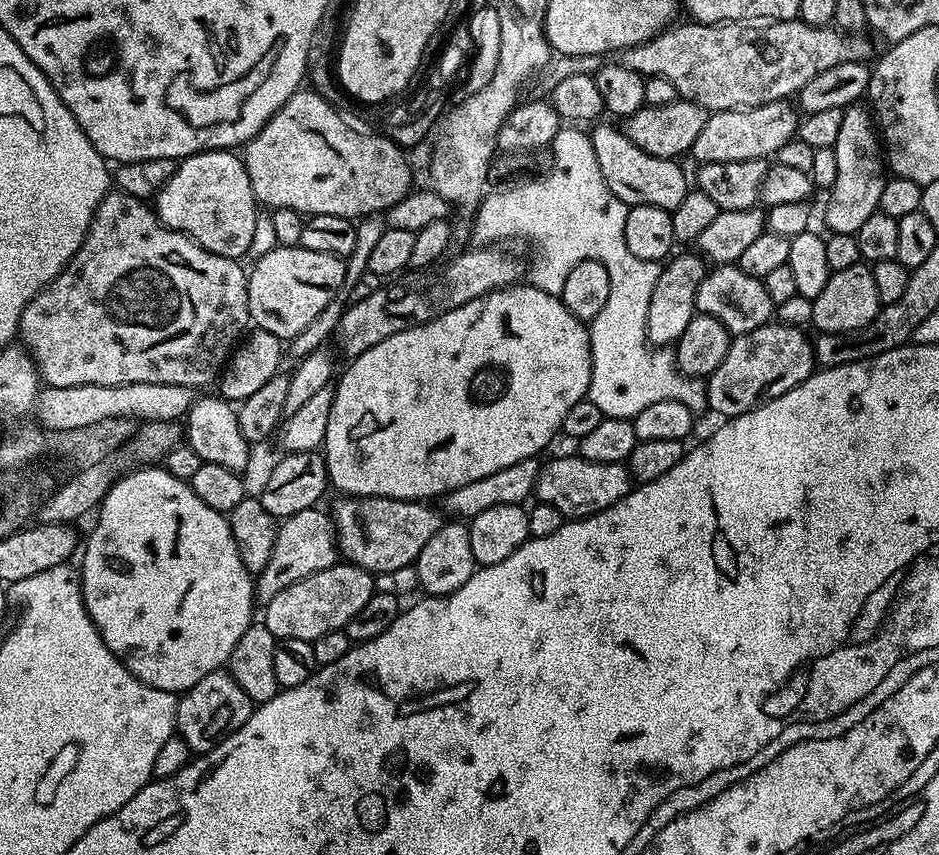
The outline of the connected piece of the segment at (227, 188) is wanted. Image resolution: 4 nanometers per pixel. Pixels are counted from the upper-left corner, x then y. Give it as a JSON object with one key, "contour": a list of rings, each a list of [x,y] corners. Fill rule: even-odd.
{"contour":[[[215,148],[185,156],[177,163],[176,173],[154,197],[154,211],[164,227],[191,236],[207,252],[240,260],[248,256],[254,238],[258,201],[243,159],[235,151]]]}

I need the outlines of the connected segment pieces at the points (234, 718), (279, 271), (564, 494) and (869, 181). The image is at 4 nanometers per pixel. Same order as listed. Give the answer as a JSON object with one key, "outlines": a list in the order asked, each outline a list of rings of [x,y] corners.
{"outlines":[[[[228,671],[206,674],[202,682],[194,682],[176,701],[176,732],[196,754],[207,754],[217,748],[226,737],[234,734],[250,718],[252,699],[234,682]]],[[[277,246],[251,265],[248,277],[248,315],[261,332],[292,342],[325,309],[343,285],[345,261],[334,254],[318,254],[299,246]]],[[[560,456],[557,460],[545,463],[536,479],[534,496],[539,503],[554,506],[565,518],[593,516],[595,512],[614,506],[627,496],[634,487],[632,473],[624,464],[610,462],[590,462],[585,456]]],[[[849,106],[844,109],[842,126],[838,130],[838,142],[836,143],[836,157],[838,158],[838,178],[834,178],[834,186],[827,193],[828,209],[824,212],[824,220],[828,223],[827,231],[838,234],[854,234],[870,214],[878,211],[882,190],[886,179],[886,156],[882,151],[882,137],[878,131],[878,125],[873,113],[867,107]]]]}

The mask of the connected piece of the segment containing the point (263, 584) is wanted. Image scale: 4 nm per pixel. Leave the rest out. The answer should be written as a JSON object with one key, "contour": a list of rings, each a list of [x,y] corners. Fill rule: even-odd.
{"contour":[[[323,507],[307,508],[298,510],[298,514],[290,514],[279,521],[274,538],[274,554],[270,554],[270,562],[266,562],[266,570],[262,570],[255,577],[256,602],[263,606],[274,598],[274,594],[279,594],[286,590],[286,586],[294,586],[302,578],[310,578],[310,574],[318,574],[318,570],[326,570],[338,562],[338,545],[336,542],[336,526],[332,522],[331,515],[327,511],[323,512]]]}

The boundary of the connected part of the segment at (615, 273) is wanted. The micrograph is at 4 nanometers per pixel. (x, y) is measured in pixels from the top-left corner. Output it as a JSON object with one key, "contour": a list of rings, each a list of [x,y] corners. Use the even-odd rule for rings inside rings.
{"contour":[[[561,127],[550,146],[554,166],[547,176],[524,178],[511,186],[497,187],[500,188],[497,192],[489,191],[485,195],[474,213],[476,221],[472,224],[472,236],[476,240],[473,241],[480,246],[492,246],[497,242],[515,241],[512,240],[515,236],[521,236],[524,240],[533,240],[544,251],[544,260],[548,264],[571,266],[583,260],[602,262],[602,266],[606,266],[606,274],[610,274],[610,298],[606,298],[606,306],[602,306],[602,311],[590,321],[592,373],[587,400],[598,406],[603,417],[623,420],[642,414],[642,410],[646,410],[646,406],[654,406],[654,402],[667,400],[682,402],[692,413],[700,414],[708,408],[705,381],[682,375],[676,365],[675,351],[648,343],[646,326],[650,314],[650,294],[654,294],[654,282],[658,282],[661,261],[634,258],[634,254],[630,254],[624,233],[629,205],[622,203],[610,186],[606,186],[606,178],[602,178],[602,170],[598,170],[598,158],[594,158],[591,135],[580,128],[583,127]]]}

